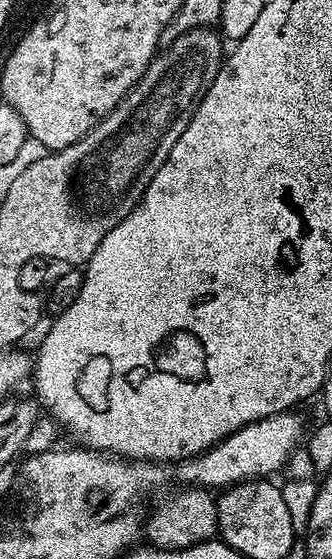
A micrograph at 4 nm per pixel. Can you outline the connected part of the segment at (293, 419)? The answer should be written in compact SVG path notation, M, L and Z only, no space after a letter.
M291 411L280 415L270 415L256 423L234 431L227 439L222 439L216 447L210 447L202 455L178 464L180 484L194 485L199 489L226 489L232 483L242 483L245 479L274 476L274 471L282 472L291 452L300 446L299 438L304 438L303 423Z

